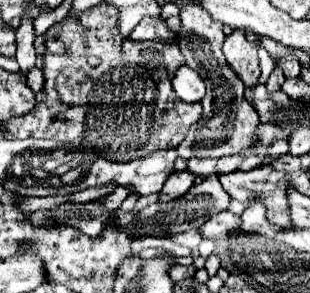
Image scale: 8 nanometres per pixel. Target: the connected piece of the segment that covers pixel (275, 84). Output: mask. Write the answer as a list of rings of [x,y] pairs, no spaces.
[[[274,69],[270,77],[268,77],[268,81],[266,82],[265,86],[270,93],[274,93],[274,91],[278,91],[282,84],[284,83],[286,77],[284,77],[284,73],[280,71],[280,69]]]

